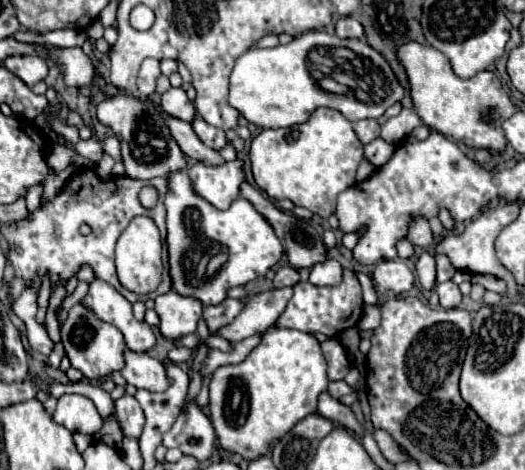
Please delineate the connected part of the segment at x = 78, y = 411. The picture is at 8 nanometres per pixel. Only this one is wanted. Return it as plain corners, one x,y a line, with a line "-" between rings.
80,394
60,396
52,418
54,422
66,426
70,432
94,436
102,428
102,416
98,414
94,402

